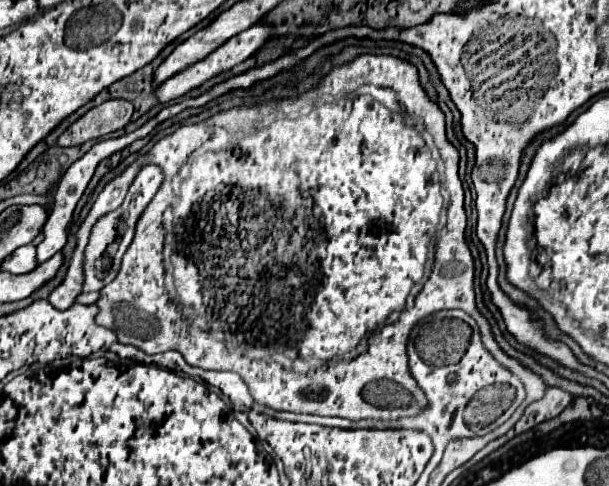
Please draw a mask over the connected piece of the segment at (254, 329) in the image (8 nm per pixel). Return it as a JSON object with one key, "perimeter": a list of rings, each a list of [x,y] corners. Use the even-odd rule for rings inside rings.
{"perimeter":[[[361,55],[361,57],[357,57],[357,59],[355,59],[355,61],[353,61],[353,63],[349,63],[349,65],[345,65],[345,67],[339,67],[339,69],[335,69],[335,71],[333,71],[333,73],[331,73],[331,75],[327,75],[327,77],[325,77],[325,79],[322,79],[322,80],[321,80],[321,82],[320,82],[320,83],[319,83],[319,85],[318,85],[318,86],[317,86],[317,87],[315,87],[315,88],[313,88],[313,89],[311,89],[311,90],[310,90],[310,91],[308,91],[308,92],[305,92],[305,93],[303,93],[303,94],[302,94],[302,96],[301,96],[301,95],[300,95],[300,96],[299,96],[299,97],[298,97],[298,98],[295,98],[295,99],[286,99],[286,101],[285,101],[285,100],[278,100],[278,104],[277,104],[277,101],[276,101],[276,100],[272,100],[272,101],[270,101],[270,103],[269,103],[269,102],[268,102],[268,103],[265,103],[265,104],[261,104],[261,103],[256,103],[256,104],[255,104],[255,105],[253,105],[253,106],[252,106],[252,107],[250,107],[250,108],[247,108],[247,107],[240,107],[240,108],[238,108],[238,107],[235,107],[235,108],[232,108],[232,109],[230,109],[230,110],[228,110],[228,111],[221,111],[221,112],[218,112],[218,113],[217,113],[217,114],[215,114],[215,116],[212,116],[212,117],[210,117],[210,118],[208,118],[208,119],[207,119],[207,120],[205,120],[205,121],[203,121],[203,122],[201,122],[201,123],[199,123],[199,125],[185,125],[185,127],[179,127],[179,129],[177,129],[177,131],[175,131],[175,133],[173,133],[173,135],[169,135],[169,137],[165,137],[165,139],[161,139],[161,141],[159,141],[159,143],[157,143],[157,145],[155,145],[155,147],[153,147],[153,149],[151,149],[151,153],[147,153],[147,155],[143,155],[143,157],[141,157],[141,159],[137,159],[137,161],[135,161],[135,163],[133,163],[133,165],[131,165],[131,167],[127,167],[127,169],[125,169],[125,171],[123,171],[123,175],[119,175],[119,177],[117,177],[117,179],[113,179],[113,181],[111,181],[111,183],[109,183],[109,185],[107,185],[107,187],[105,187],[105,189],[103,189],[103,191],[101,191],[101,195],[99,195],[99,197],[97,197],[97,201],[95,201],[95,203],[93,203],[93,209],[91,209],[91,211],[89,211],[89,215],[87,215],[87,219],[85,219],[85,223],[83,223],[83,225],[81,225],[81,229],[79,229],[79,235],[77,235],[77,239],[79,239],[79,245],[77,245],[77,249],[75,249],[75,253],[73,253],[73,259],[71,259],[71,265],[69,265],[69,271],[67,271],[67,275],[65,275],[65,281],[63,281],[63,283],[61,283],[61,285],[59,285],[59,287],[57,287],[57,289],[55,289],[55,291],[53,291],[53,293],[51,293],[51,297],[49,297],[49,303],[51,303],[51,305],[53,305],[53,307],[55,307],[55,309],[61,309],[61,311],[65,311],[65,307],[71,307],[71,305],[73,305],[73,303],[75,303],[75,299],[77,299],[77,295],[79,295],[79,293],[81,293],[81,289],[83,289],[83,251],[85,251],[85,245],[87,245],[87,239],[89,239],[89,235],[91,235],[91,229],[93,229],[93,227],[91,227],[91,225],[95,225],[95,223],[97,223],[97,219],[99,219],[99,217],[103,217],[103,215],[107,215],[107,213],[111,213],[111,211],[115,211],[115,209],[117,209],[117,207],[119,207],[119,205],[121,205],[121,203],[123,203],[123,199],[125,199],[125,195],[127,195],[127,189],[129,189],[129,185],[131,185],[131,181],[133,181],[133,179],[135,179],[135,175],[137,175],[137,173],[139,173],[139,169],[141,169],[141,167],[143,167],[143,165],[159,165],[159,167],[161,167],[161,169],[163,169],[163,171],[165,171],[165,179],[164,179],[164,182],[163,182],[163,185],[162,185],[162,186],[161,186],[161,187],[160,187],[160,191],[159,191],[159,193],[157,193],[157,195],[155,195],[155,199],[153,199],[153,201],[151,201],[151,203],[149,203],[149,207],[147,207],[147,211],[145,211],[145,213],[143,213],[143,215],[141,215],[141,219],[139,219],[139,223],[137,223],[137,231],[135,231],[135,239],[133,239],[133,243],[131,243],[131,247],[129,247],[129,249],[127,249],[127,255],[125,255],[125,259],[123,259],[123,267],[121,267],[121,271],[119,271],[119,275],[117,275],[117,277],[115,277],[115,281],[111,281],[111,283],[109,283],[109,285],[107,285],[107,287],[103,287],[103,293],[101,293],[101,299],[99,299],[99,301],[97,301],[97,305],[99,305],[99,323],[101,323],[101,325],[103,325],[103,327],[107,327],[107,329],[111,329],[111,331],[115,331],[115,333],[116,333],[116,335],[117,335],[117,339],[118,339],[118,341],[119,341],[119,343],[123,343],[123,345],[133,345],[133,347],[139,347],[139,349],[141,349],[141,351],[145,351],[145,353],[149,353],[149,355],[155,355],[155,353],[163,353],[163,351],[169,351],[169,349],[173,349],[173,351],[179,351],[179,353],[181,353],[181,355],[183,355],[183,359],[185,359],[185,361],[187,361],[187,363],[189,363],[189,365],[193,365],[193,367],[201,367],[201,369],[213,369],[213,371],[211,371],[211,370],[208,370],[208,373],[219,373],[219,379],[217,379],[217,381],[219,381],[219,383],[213,383],[213,385],[215,385],[215,388],[218,388],[218,389],[219,389],[219,390],[220,390],[220,392],[221,392],[221,393],[222,393],[222,394],[223,394],[223,395],[225,395],[225,396],[227,396],[227,397],[228,397],[228,398],[229,398],[229,399],[230,399],[230,400],[231,400],[231,401],[232,401],[232,400],[233,400],[233,410],[235,410],[235,411],[245,411],[245,412],[247,412],[247,413],[248,413],[248,419],[249,419],[249,412],[250,412],[250,411],[251,411],[251,410],[252,410],[252,406],[251,406],[251,403],[252,403],[252,402],[253,402],[253,400],[255,400],[255,401],[257,401],[257,403],[261,403],[261,405],[267,405],[267,407],[271,407],[271,409],[279,409],[279,411],[293,411],[293,413],[311,413],[311,415],[331,415],[331,417],[345,417],[345,419],[351,419],[351,421],[359,421],[359,419],[399,419],[399,417],[409,417],[409,415],[417,415],[417,413],[419,413],[419,411],[423,411],[423,407],[425,407],[425,403],[427,403],[427,399],[423,399],[423,391],[419,391],[419,387],[415,387],[415,381],[413,381],[413,379],[411,379],[411,373],[409,373],[409,371],[407,371],[407,355],[405,355],[405,345],[407,345],[407,335],[409,335],[409,331],[411,331],[411,327],[413,327],[413,325],[415,325],[415,323],[417,323],[417,321],[419,321],[419,319],[423,319],[423,317],[425,317],[425,315],[431,315],[431,313],[435,313],[435,311],[441,311],[441,309],[461,309],[461,311],[465,311],[465,313],[469,313],[469,315],[471,315],[471,317],[473,317],[473,319],[475,319],[475,321],[477,321],[477,325],[479,325],[479,333],[481,333],[481,341],[485,341],[485,349],[487,349],[487,351],[501,351],[501,349],[499,349],[499,345],[497,345],[497,343],[495,343],[495,339],[493,339],[493,333],[491,333],[491,329],[489,329],[489,323],[487,323],[487,321],[485,321],[485,317],[483,317],[483,315],[481,315],[481,313],[479,313],[479,311],[477,311],[477,309],[475,309],[475,293],[473,293],[473,257],[471,257],[471,253],[469,253],[469,247],[467,247],[467,243],[465,243],[465,221],[467,221],[467,219],[465,219],[465,209],[463,209],[463,187],[461,187],[461,181],[459,181],[459,173],[457,173],[457,169],[459,169],[459,153],[457,153],[457,149],[455,149],[455,147],[453,147],[453,145],[451,145],[451,143],[449,143],[449,141],[447,141],[447,137],[445,137],[445,117],[443,117],[443,113],[441,113],[441,111],[439,111],[439,107],[437,107],[437,105],[435,105],[435,103],[431,103],[431,101],[429,101],[429,99],[427,99],[427,95],[425,95],[425,91],[423,91],[423,89],[421,89],[421,85],[419,85],[419,77],[417,77],[417,69],[415,69],[415,67],[411,67],[411,65],[409,65],[409,63],[407,63],[407,61],[401,61],[401,59],[397,59],[397,57],[391,57],[391,55]],[[355,89],[357,89],[357,93],[358,93],[358,95],[365,95],[365,94],[366,94],[366,95],[372,95],[372,97],[373,97],[373,99],[374,99],[374,100],[376,100],[376,101],[373,101],[373,99],[371,99],[371,97],[357,97],[357,99],[351,99],[351,97],[345,97],[345,99],[341,99],[341,101],[339,101],[339,103],[333,103],[333,105],[327,105],[327,107],[314,107],[314,102],[317,102],[317,101],[318,101],[318,100],[317,100],[317,95],[318,95],[318,94],[321,94],[321,91],[329,91],[329,93],[331,93],[331,95],[332,95],[332,96],[333,96],[333,97],[336,97],[336,96],[338,96],[338,95],[339,95],[339,94],[340,94],[340,93],[352,93],[352,92],[355,92]],[[377,101],[379,101],[379,102],[380,102],[380,103],[383,103],[383,104],[384,104],[384,105],[385,105],[385,106],[386,106],[386,107],[387,107],[387,108],[389,108],[389,109],[391,109],[391,111],[398,111],[398,110],[399,110],[399,108],[400,108],[400,106],[399,106],[399,105],[401,105],[401,109],[403,109],[403,111],[405,111],[405,113],[409,113],[409,115],[413,115],[413,117],[415,117],[415,119],[421,119],[421,121],[423,121],[423,123],[421,123],[421,125],[423,125],[423,127],[425,127],[425,131],[427,131],[427,133],[429,133],[429,135],[431,135],[431,136],[425,136],[425,137],[424,137],[424,141],[425,141],[425,143],[426,143],[426,146],[427,146],[427,147],[428,147],[428,148],[429,148],[429,150],[430,150],[430,151],[431,151],[431,153],[429,153],[429,151],[427,151],[427,149],[423,149],[423,139],[421,139],[421,137],[419,137],[419,133],[417,133],[417,129],[415,129],[415,125],[405,125],[405,119],[407,119],[407,115],[401,115],[401,113],[391,113],[391,111],[389,111],[389,109],[385,109],[385,107],[383,107],[383,105],[379,105],[379,103],[377,103]],[[441,185],[443,185],[443,187],[445,187],[445,189],[447,189],[447,191],[449,191],[449,195],[451,195],[451,201],[450,201],[450,196],[443,196],[443,199],[441,199]],[[171,203],[173,203],[173,211],[175,211],[175,223],[177,223],[177,227],[183,227],[183,229],[185,229],[185,231],[181,231],[181,233],[185,233],[185,235],[179,235],[179,239],[175,239],[175,241],[173,241],[173,239],[174,239],[174,238],[175,238],[175,235],[176,235],[176,231],[175,231],[175,227],[174,227],[174,225],[173,225],[173,218],[174,218],[174,217],[173,217],[173,216],[170,216],[170,220],[164,220],[164,222],[163,222],[163,225],[161,225],[161,219],[163,219],[163,211],[165,211],[165,209],[167,209],[167,207],[169,207],[169,205],[171,205]],[[267,205],[273,205],[273,207],[275,207],[275,211],[273,211],[273,225],[269,225],[269,229],[267,229],[267,225],[265,225],[265,227],[257,227],[257,225],[255,225],[255,223],[263,223],[263,221],[265,221],[265,219],[263,219],[263,215],[261,215],[261,217],[259,217],[259,215],[257,215],[257,211],[259,211],[259,213],[263,213],[263,207],[265,207],[265,213],[267,213],[267,209],[269,209],[269,207],[267,207]],[[433,237],[437,237],[437,243],[435,243],[435,263],[433,263],[433,267],[431,267],[431,275],[429,275],[429,281],[427,281],[427,283],[425,283],[425,285],[423,285],[423,289],[421,289],[421,291],[419,291],[419,295],[417,295],[417,297],[415,297],[415,305],[413,305],[413,307],[411,307],[411,309],[403,309],[403,307],[405,307],[405,299],[407,299],[407,295],[409,295],[409,291],[411,291],[411,287],[413,287],[413,285],[415,285],[415,283],[417,283],[417,281],[421,281],[421,277],[423,277],[423,267],[425,267],[425,263],[427,263],[427,255],[429,255],[429,245],[431,245],[431,241],[433,241]],[[163,255],[164,255],[164,262],[165,262],[165,264],[168,264],[168,263],[170,263],[170,258],[171,258],[171,261],[173,261],[173,266],[172,266],[172,272],[173,272],[173,267],[175,267],[175,293],[177,293],[177,301],[179,301],[179,302],[170,302],[170,299],[169,299],[169,295],[171,295],[171,294],[172,294],[172,291],[173,291],[173,289],[174,289],[174,278],[173,278],[173,274],[172,274],[172,279],[164,279],[164,277],[165,277],[165,273],[166,273],[166,269],[165,269],[165,266],[164,266],[164,263],[163,263]],[[367,333],[371,333],[371,337],[369,337],[369,345],[368,345],[368,343],[367,343],[367,339],[366,339],[366,338],[365,338],[365,335],[367,335]]]}

